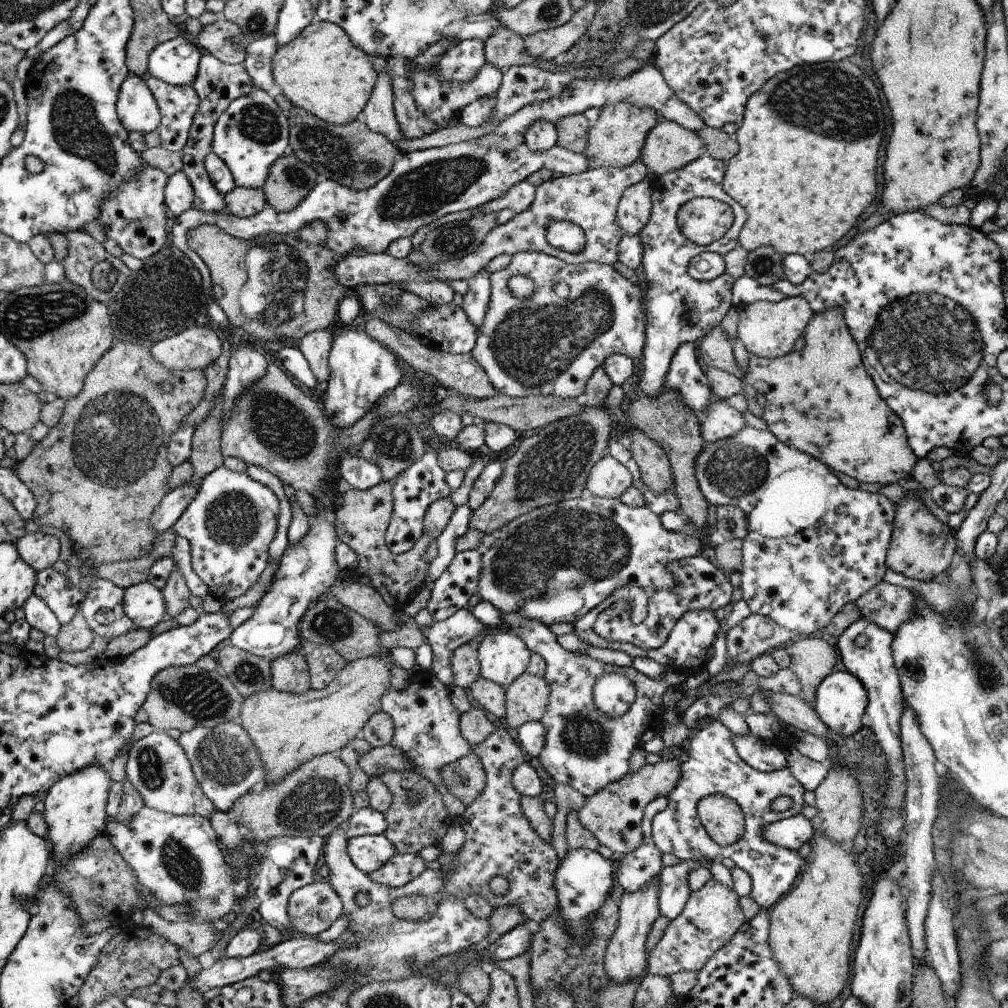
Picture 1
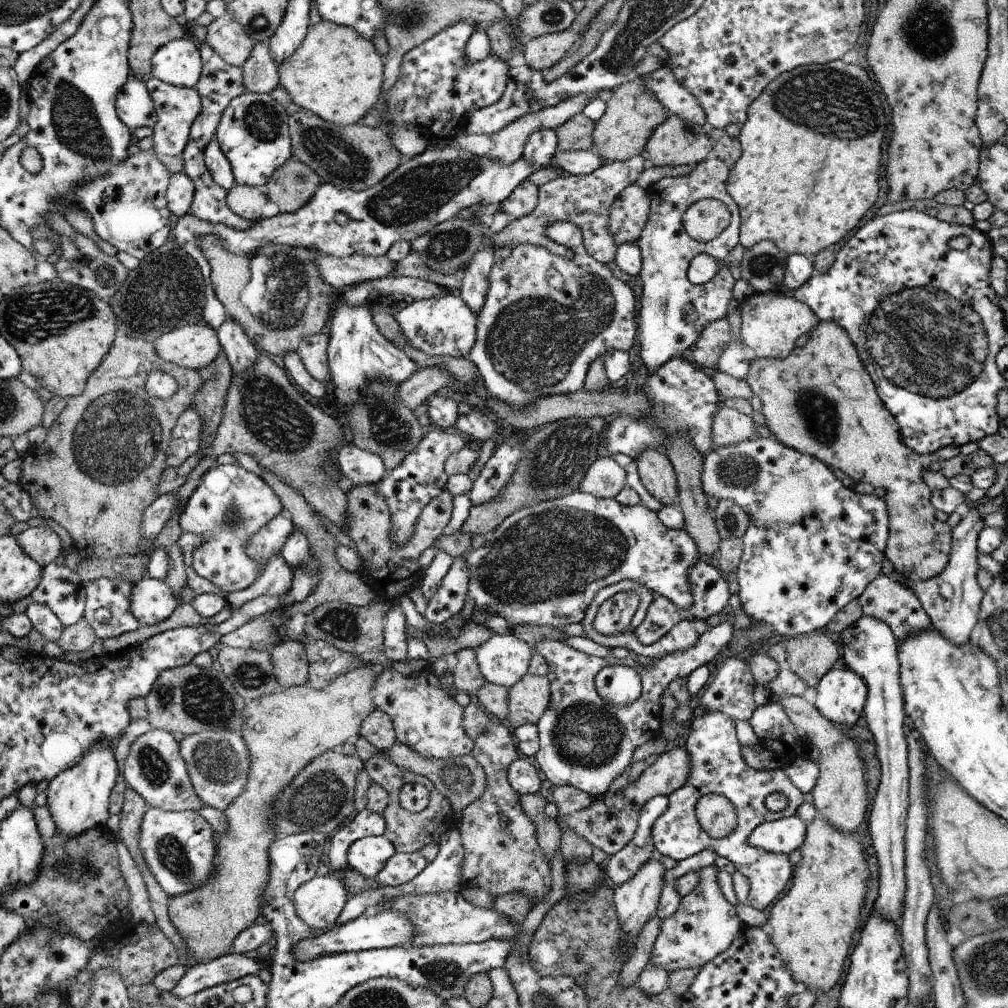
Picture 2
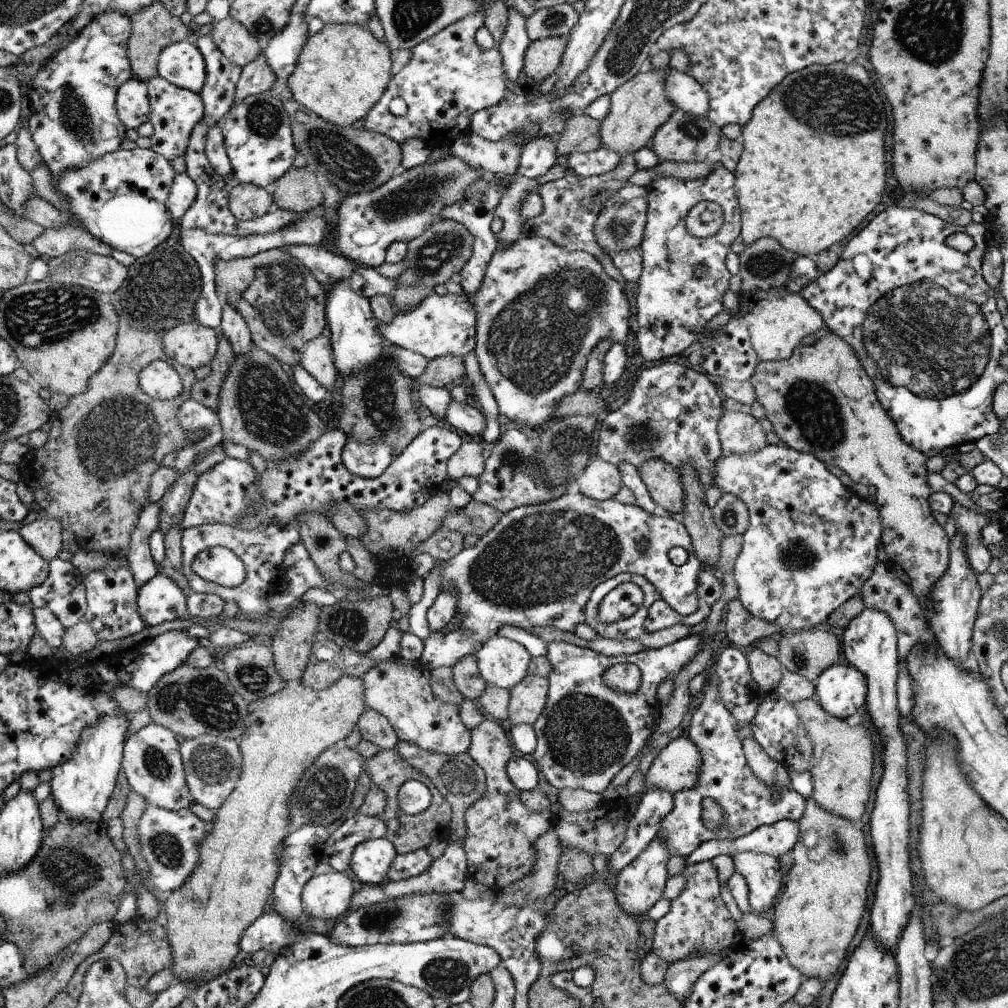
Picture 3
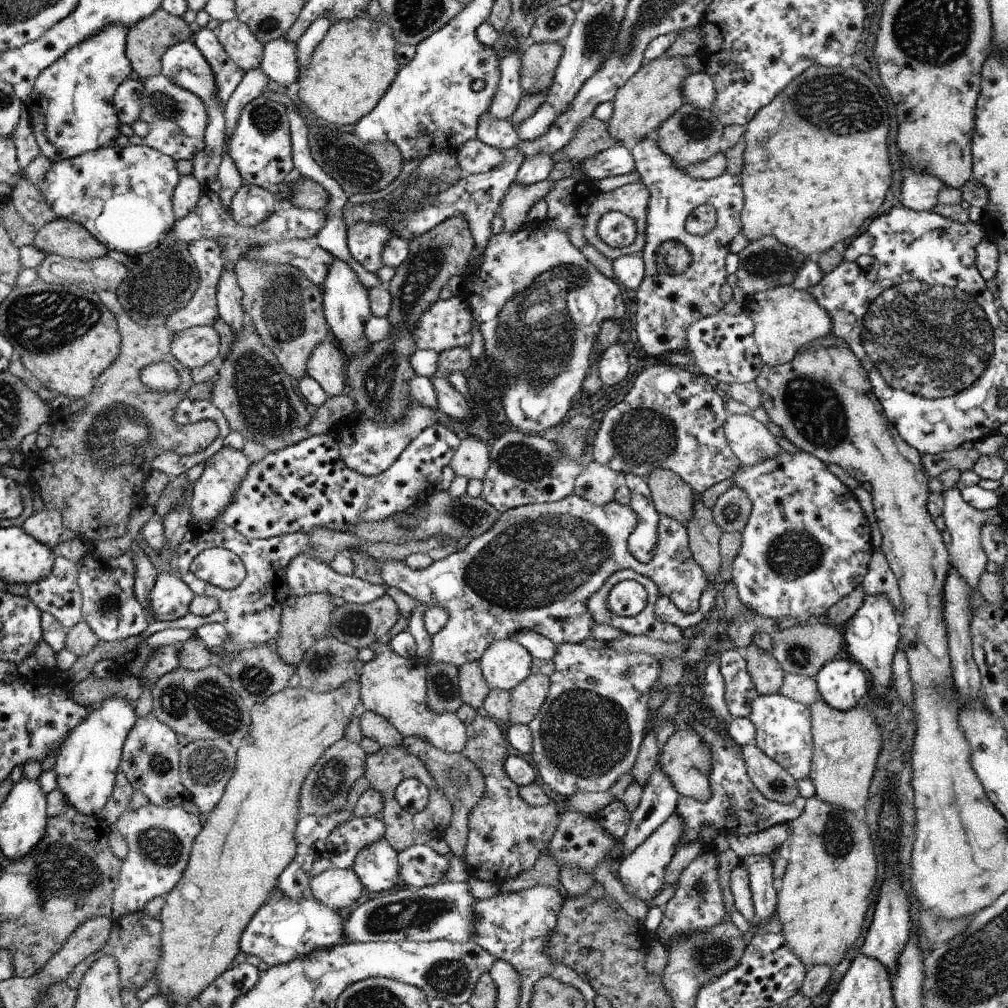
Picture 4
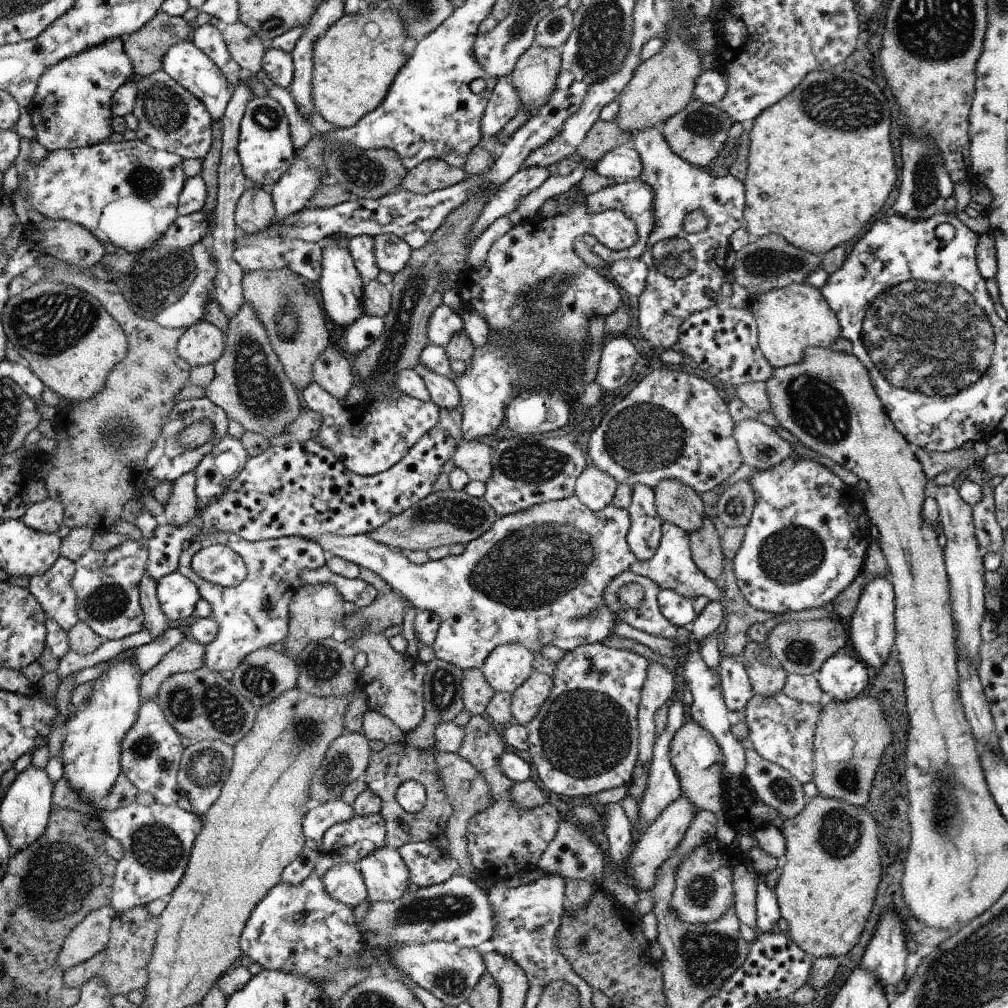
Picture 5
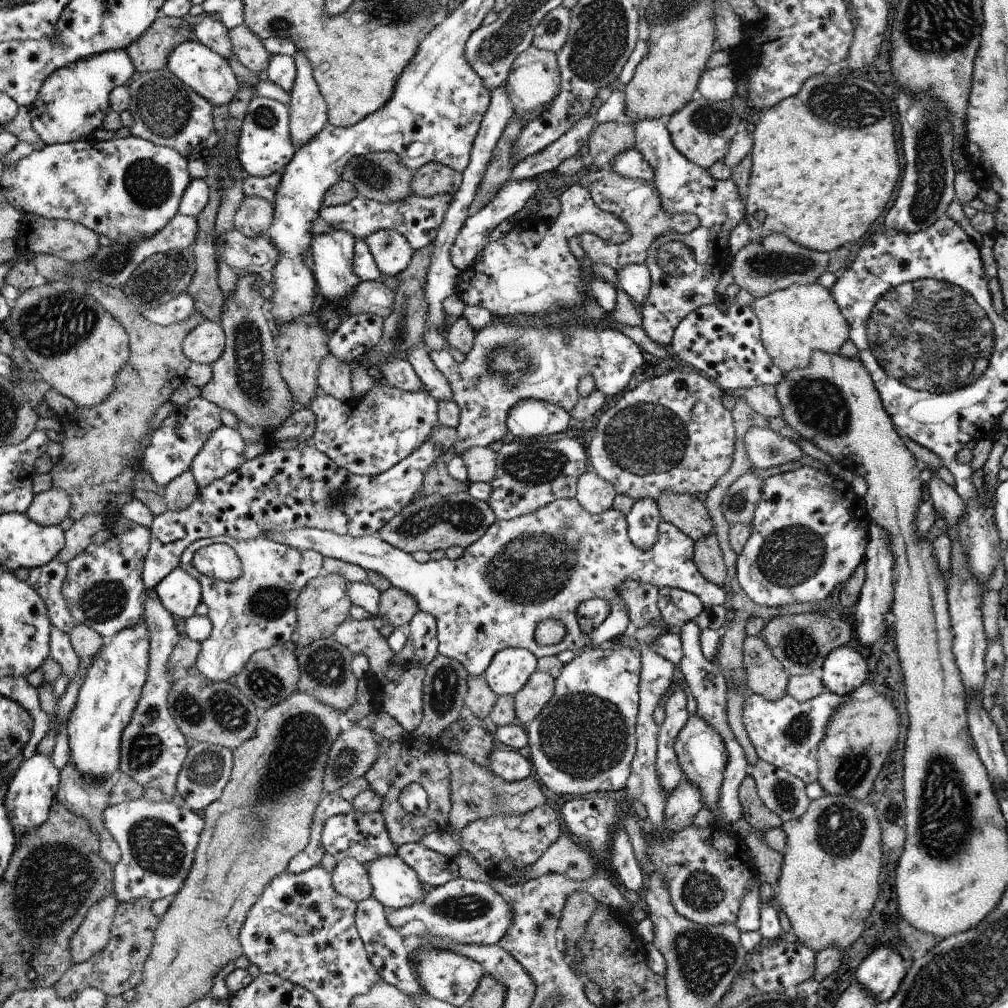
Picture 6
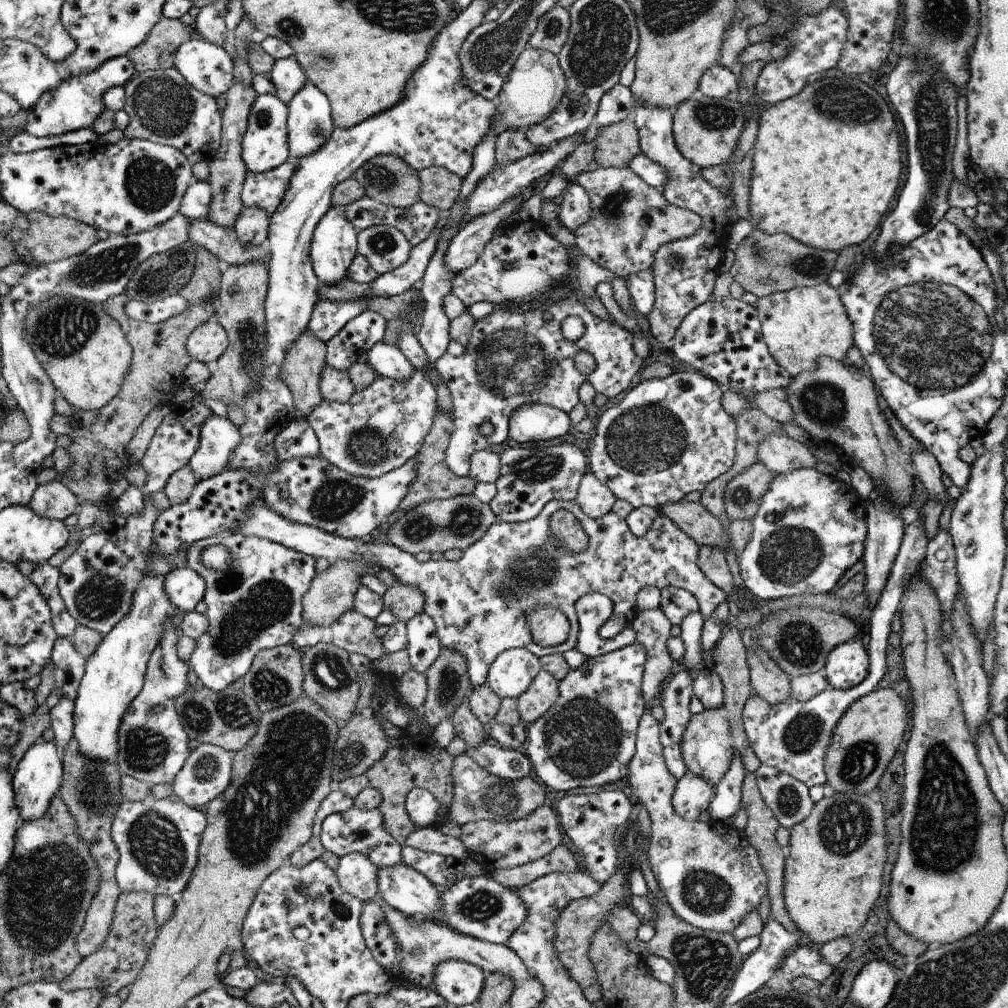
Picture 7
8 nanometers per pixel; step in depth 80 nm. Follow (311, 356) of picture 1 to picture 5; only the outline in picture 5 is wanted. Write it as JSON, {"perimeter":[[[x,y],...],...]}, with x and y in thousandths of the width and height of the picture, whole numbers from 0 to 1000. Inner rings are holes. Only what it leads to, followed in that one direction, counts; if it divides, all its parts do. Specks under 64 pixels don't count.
{"perimeter":[[[324,345],[312,361],[313,377],[322,389],[328,390],[339,399],[349,386],[351,374],[347,359],[331,345]]]}

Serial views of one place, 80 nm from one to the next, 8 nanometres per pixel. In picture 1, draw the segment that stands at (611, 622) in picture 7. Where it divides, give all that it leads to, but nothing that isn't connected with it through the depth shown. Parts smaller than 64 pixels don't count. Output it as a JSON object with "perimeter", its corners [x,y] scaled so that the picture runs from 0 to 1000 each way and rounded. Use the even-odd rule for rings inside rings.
{"perimeter":[[[582,487],[573,494],[526,506],[487,530],[491,537],[486,544],[478,545],[478,565],[470,589],[498,609],[512,607],[518,613],[536,615],[544,622],[554,618],[571,618],[611,583],[623,579],[644,588],[671,583],[671,571],[667,571],[663,562],[695,550],[692,535],[685,530],[658,525],[654,512],[641,502],[625,503],[613,495],[593,493]]]}

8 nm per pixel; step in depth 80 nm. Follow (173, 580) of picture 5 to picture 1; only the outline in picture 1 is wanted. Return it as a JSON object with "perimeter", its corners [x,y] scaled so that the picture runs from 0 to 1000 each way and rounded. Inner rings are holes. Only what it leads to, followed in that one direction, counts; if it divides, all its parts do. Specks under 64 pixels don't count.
{"perimeter":[[[145,575],[126,584],[123,607],[135,623],[151,624],[167,610],[166,593],[161,584]]]}

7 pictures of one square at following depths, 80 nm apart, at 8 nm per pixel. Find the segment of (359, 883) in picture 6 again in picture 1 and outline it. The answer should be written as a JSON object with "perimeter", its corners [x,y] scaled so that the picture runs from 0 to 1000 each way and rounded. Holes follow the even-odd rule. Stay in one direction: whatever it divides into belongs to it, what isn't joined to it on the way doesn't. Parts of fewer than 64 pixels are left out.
{"perimeter":[[[314,871],[311,877],[294,883],[288,889],[285,905],[292,927],[313,931],[334,915],[340,907],[340,896],[335,887],[331,885],[325,871]]]}

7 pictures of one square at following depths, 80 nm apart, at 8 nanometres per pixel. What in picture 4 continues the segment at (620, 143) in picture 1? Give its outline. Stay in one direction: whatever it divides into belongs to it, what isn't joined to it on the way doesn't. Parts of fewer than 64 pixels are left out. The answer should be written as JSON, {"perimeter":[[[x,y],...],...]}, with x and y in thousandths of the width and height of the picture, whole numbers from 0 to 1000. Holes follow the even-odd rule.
{"perimeter":[[[679,56],[657,57],[659,58],[648,59],[643,64],[637,65],[609,95],[609,109],[602,123],[605,135],[614,143],[619,139],[629,139],[631,142],[639,139],[679,103],[677,83],[687,73],[685,67],[678,62]]]}

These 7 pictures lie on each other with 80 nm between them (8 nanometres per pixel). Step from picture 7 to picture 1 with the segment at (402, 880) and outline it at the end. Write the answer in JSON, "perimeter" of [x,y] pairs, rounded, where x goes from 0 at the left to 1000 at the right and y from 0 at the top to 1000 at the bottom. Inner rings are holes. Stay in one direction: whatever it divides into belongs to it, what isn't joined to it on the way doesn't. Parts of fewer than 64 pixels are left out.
{"perimeter":[[[380,827],[347,830],[344,845],[349,856],[363,867],[376,863],[394,847],[392,840]]]}

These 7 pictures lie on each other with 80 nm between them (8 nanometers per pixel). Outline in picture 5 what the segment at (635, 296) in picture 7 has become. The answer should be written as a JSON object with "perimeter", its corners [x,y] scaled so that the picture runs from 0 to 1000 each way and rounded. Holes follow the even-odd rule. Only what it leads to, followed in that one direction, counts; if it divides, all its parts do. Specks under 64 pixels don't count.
{"perimeter":[[[619,257],[604,264],[602,273],[625,294],[635,295],[641,286],[643,268],[641,262],[635,258]]]}

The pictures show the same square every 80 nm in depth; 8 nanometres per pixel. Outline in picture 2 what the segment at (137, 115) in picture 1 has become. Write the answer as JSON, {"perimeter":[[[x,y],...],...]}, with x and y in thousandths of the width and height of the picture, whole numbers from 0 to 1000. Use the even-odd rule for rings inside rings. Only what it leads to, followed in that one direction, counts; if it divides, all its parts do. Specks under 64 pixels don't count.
{"perimeter":[[[130,75],[118,90],[117,101],[114,104],[118,118],[131,130],[143,125],[152,127],[157,119],[149,89],[145,89],[141,79],[135,79]]]}

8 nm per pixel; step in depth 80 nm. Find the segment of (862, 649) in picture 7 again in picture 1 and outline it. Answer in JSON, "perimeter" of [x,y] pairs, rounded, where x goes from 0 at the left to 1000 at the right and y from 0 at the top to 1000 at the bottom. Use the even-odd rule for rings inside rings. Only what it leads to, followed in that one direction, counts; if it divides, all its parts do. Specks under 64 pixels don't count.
{"perimeter":[[[833,665],[819,671],[810,687],[807,702],[812,711],[819,718],[821,725],[826,725],[835,730],[845,730],[855,722],[855,710],[861,699],[860,686],[857,679],[843,667]]]}

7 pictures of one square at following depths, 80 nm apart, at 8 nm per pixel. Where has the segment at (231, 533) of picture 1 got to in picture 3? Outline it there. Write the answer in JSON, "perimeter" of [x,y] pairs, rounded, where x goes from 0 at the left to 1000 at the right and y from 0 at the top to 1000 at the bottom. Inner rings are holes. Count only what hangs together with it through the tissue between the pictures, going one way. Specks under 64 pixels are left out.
{"perimeter":[[[224,452],[212,464],[197,472],[180,515],[181,522],[184,526],[204,519],[223,519],[233,522],[234,518],[238,518],[238,512],[246,506],[246,500],[250,498],[258,500],[260,492],[256,490],[256,481],[257,471],[247,457],[238,456],[238,453]],[[218,541],[196,549],[190,565],[201,575],[226,583],[235,583],[245,571],[240,554]]]}

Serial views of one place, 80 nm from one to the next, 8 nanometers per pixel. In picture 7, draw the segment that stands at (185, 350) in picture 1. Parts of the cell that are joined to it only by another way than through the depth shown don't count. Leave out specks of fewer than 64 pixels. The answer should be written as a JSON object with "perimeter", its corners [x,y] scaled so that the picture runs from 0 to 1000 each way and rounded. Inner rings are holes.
{"perimeter":[[[211,315],[190,329],[186,337],[186,347],[190,351],[191,357],[206,362],[206,359],[216,357],[218,353],[221,353],[227,340],[225,327]]]}

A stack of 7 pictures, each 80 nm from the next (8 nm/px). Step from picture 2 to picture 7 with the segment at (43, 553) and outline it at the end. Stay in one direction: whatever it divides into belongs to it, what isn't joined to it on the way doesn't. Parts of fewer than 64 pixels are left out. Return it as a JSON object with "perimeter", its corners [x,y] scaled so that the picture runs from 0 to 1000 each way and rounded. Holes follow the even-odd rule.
{"perimeter":[[[57,473],[49,479],[39,481],[30,502],[40,512],[63,517],[76,509],[79,501],[74,488]]]}

